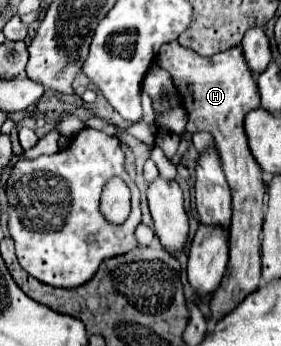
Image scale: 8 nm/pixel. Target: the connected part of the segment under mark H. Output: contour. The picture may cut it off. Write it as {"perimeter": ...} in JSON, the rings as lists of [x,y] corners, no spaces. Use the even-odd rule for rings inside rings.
{"perimeter":[[[177,41],[165,43],[159,51],[159,61],[165,71],[173,75],[181,105],[189,113],[187,133],[207,131],[217,139],[223,171],[233,195],[233,225],[229,229],[229,265],[227,273],[213,293],[209,307],[221,317],[233,311],[247,295],[261,285],[261,223],[263,223],[263,173],[257,169],[257,161],[249,153],[243,119],[249,111],[259,107],[259,93],[255,77],[249,73],[239,47],[227,49],[213,57],[201,57],[193,49],[179,45]]]}

